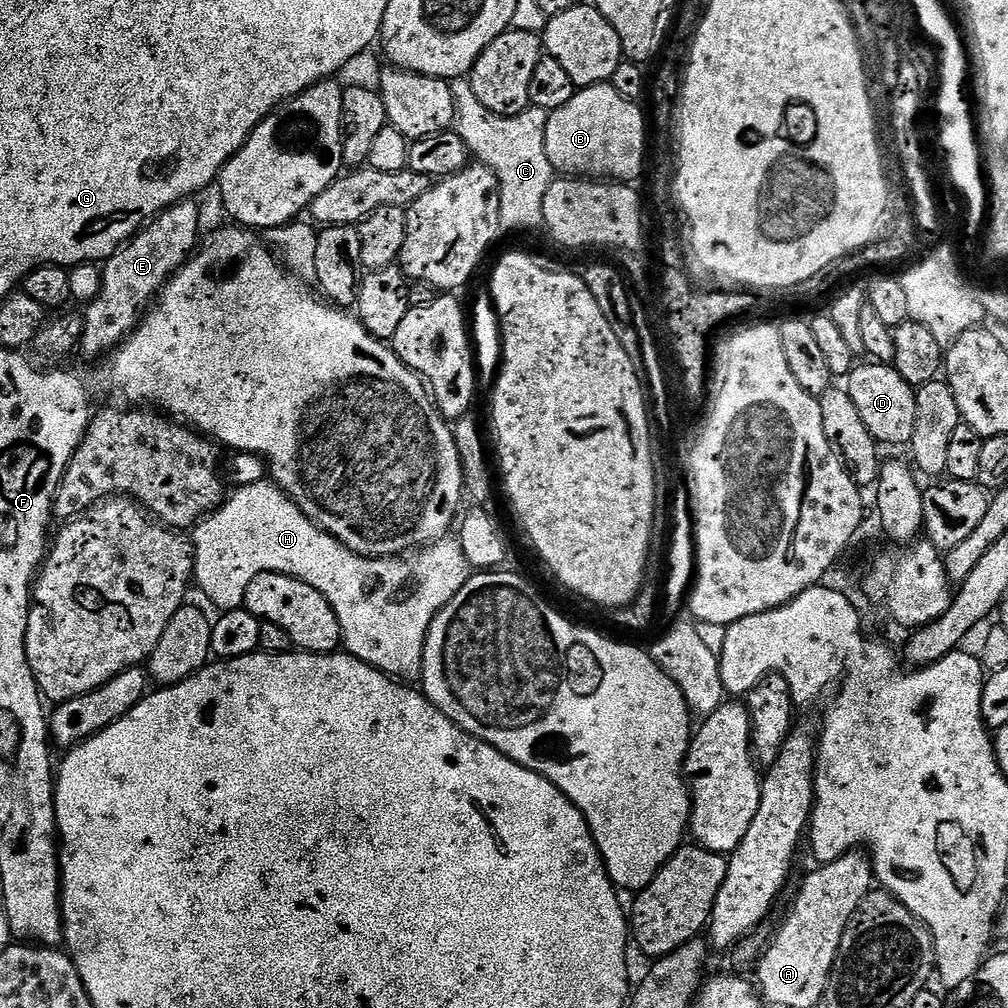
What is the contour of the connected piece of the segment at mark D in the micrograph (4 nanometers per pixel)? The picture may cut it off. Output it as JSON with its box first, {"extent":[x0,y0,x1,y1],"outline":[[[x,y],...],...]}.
{"extent":[846,363,918,445],"outline":[[[857,363],[853,367],[852,373],[846,378],[846,387],[866,430],[870,430],[877,445],[911,445],[914,438],[914,422],[918,418],[916,388],[908,384],[906,378],[902,378],[902,374],[898,374],[892,364],[863,363]]]}

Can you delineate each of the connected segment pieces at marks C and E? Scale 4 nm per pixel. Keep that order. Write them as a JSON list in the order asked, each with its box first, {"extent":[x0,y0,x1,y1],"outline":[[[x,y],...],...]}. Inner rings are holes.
[{"extent":[449,77,556,231],"outline":[[[460,77],[449,81],[455,98],[452,130],[467,144],[469,153],[492,169],[499,178],[500,227],[505,231],[541,227],[544,220],[542,202],[552,185],[556,171],[546,156],[545,126],[548,113],[528,107],[516,116],[500,116],[488,110],[475,97],[471,81]]]},{"extent":[79,199,200,356],"outline":[[[195,199],[180,200],[164,212],[157,212],[135,236],[117,248],[100,268],[100,289],[83,309],[84,329],[79,351],[100,356],[112,351],[140,323],[142,313],[157,299],[161,288],[181,264],[193,255],[200,232],[200,208]]]}]

